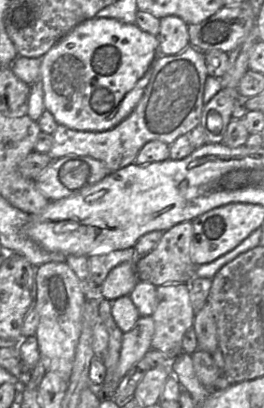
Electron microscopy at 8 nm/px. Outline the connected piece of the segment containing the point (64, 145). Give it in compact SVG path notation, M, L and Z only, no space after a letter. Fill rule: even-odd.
M192 46L176 55L159 55L143 96L125 119L101 132L79 131L59 124L47 154L52 160L67 155L89 156L101 161L111 172L126 167L134 163L147 142L159 140L170 145L200 124L207 76L204 52Z

